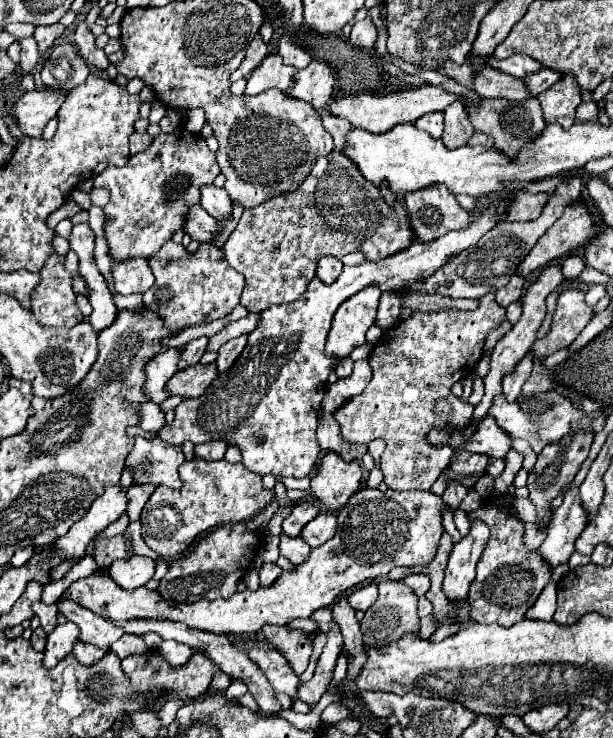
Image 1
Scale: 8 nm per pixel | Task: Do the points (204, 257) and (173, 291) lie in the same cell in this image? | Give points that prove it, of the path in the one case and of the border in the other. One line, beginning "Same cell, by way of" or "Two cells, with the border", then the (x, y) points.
Same cell, by way of (188, 272)

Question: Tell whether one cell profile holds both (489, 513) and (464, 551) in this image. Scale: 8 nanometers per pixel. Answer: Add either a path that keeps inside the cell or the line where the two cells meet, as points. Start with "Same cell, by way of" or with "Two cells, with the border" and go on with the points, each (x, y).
Two cells, with the border (467, 601), (471, 584), (474, 577), (476, 577), (476, 567), (479, 558), (490, 536), (489, 527), (482, 520), (475, 520), (471, 523)

